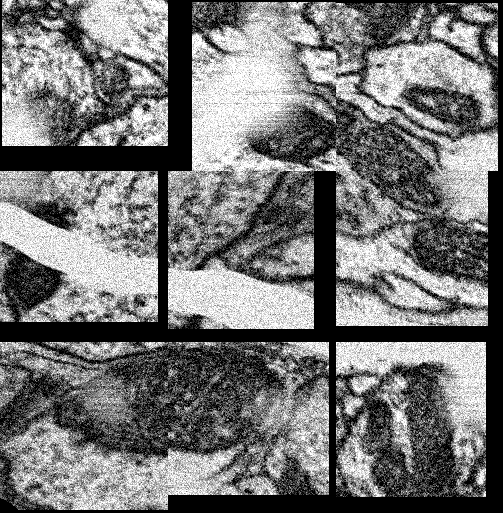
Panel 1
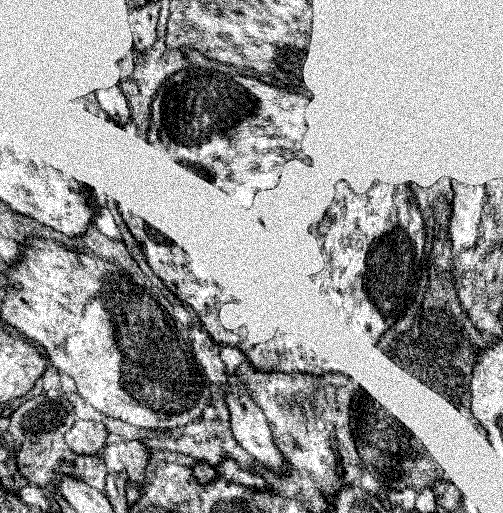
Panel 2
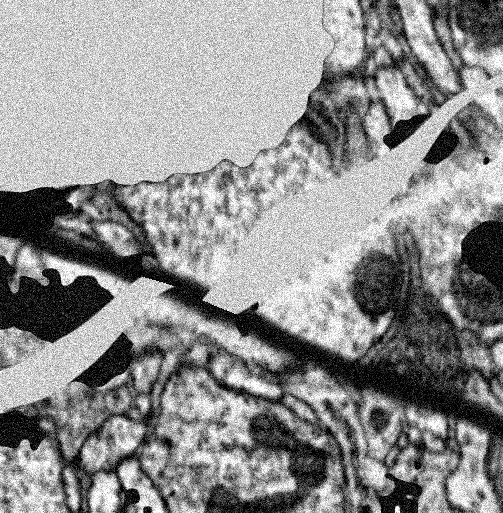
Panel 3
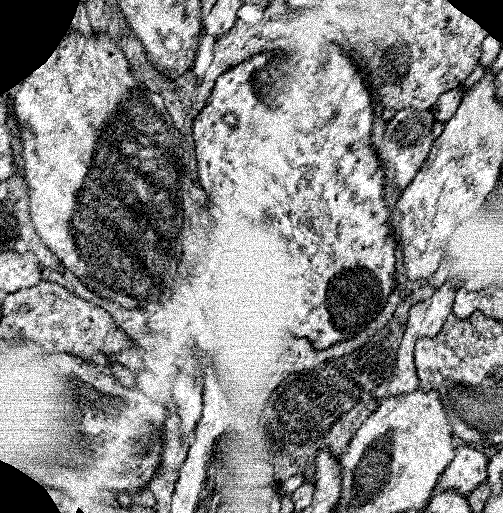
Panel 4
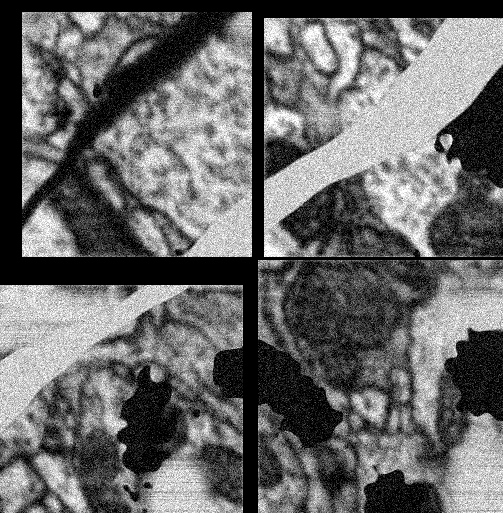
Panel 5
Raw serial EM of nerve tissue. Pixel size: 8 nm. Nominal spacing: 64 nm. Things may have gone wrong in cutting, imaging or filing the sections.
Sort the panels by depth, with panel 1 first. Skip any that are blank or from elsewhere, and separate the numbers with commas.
1, 4, 2, 5, 3

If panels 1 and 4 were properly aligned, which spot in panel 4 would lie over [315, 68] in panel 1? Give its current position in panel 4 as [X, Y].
[422, 315]

